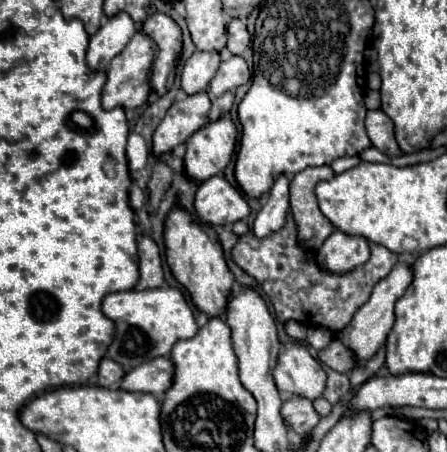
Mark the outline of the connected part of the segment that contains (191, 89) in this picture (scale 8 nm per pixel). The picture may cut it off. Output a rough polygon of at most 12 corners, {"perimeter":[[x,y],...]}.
{"perimeter":[[195,50],[183,66],[187,94],[207,90],[219,52]]}

